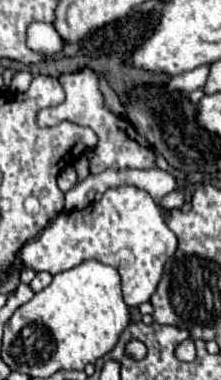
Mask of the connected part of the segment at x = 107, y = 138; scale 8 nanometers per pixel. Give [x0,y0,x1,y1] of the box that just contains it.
[38,69,154,173]

